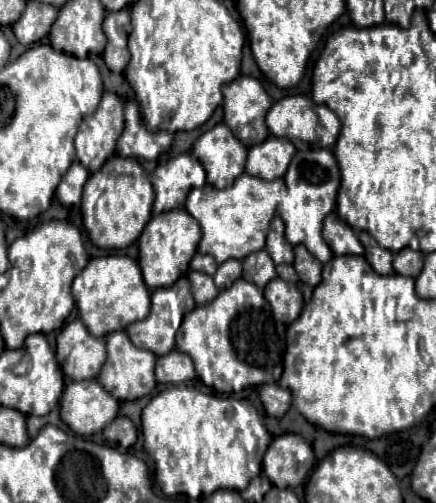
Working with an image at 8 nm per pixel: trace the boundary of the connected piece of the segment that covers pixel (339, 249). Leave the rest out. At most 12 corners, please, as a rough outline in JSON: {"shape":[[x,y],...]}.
{"shape":[[336,213],[324,219],[322,235],[334,255],[362,255],[354,229]]}

